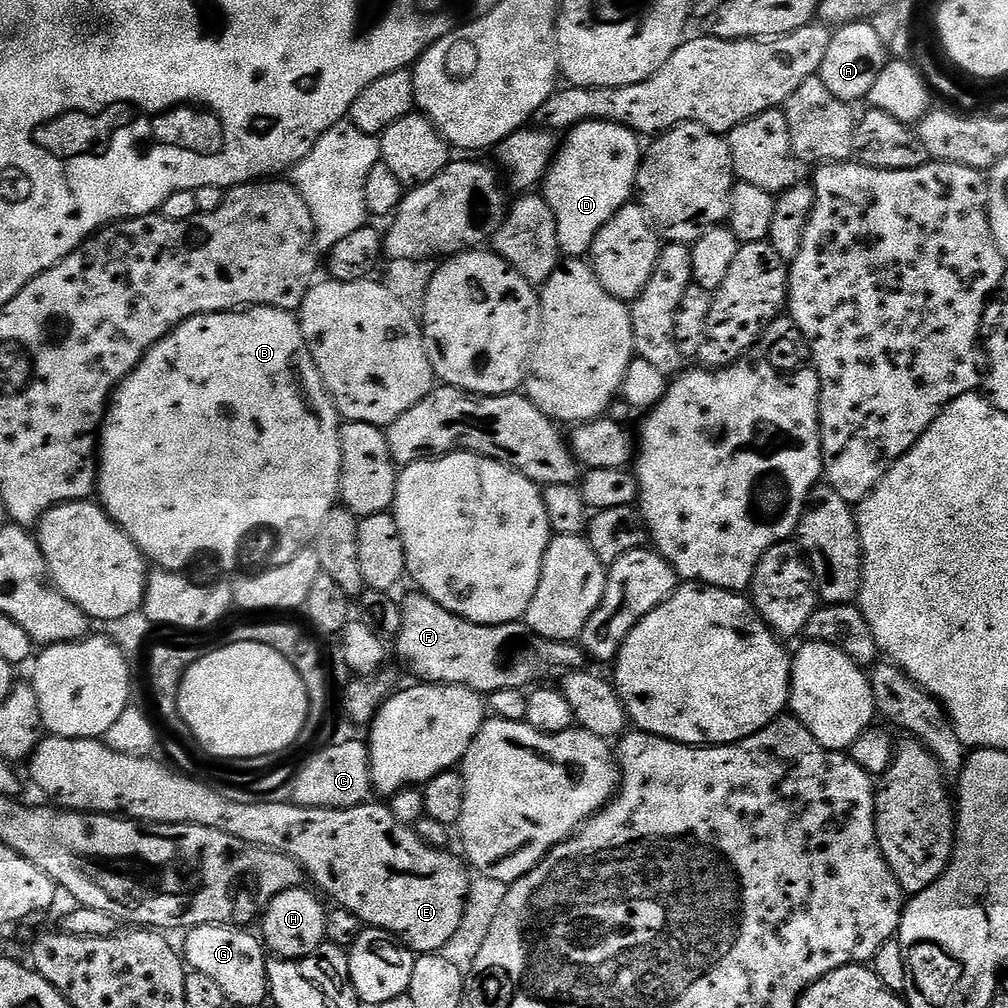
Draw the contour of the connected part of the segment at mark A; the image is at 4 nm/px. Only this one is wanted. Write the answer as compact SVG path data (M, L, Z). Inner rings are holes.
M871 22L842 24L832 32L818 75L822 82L826 82L826 90L830 90L834 98L845 102L863 101L870 94L870 86L878 82L878 74L882 74L889 59L889 49L878 38Z

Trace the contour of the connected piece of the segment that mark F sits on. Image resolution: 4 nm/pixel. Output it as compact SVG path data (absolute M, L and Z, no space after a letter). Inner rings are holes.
M415 595L403 597L400 609L402 626L394 641L394 652L395 655L396 652L400 655L401 662L416 675L417 681L425 684L457 684L472 692L487 694L511 688L524 690L529 687L528 683L536 686L541 682L551 681L548 680L551 676L560 678L566 672L575 672L585 667L586 657L575 643L542 638L530 631L523 622L498 625L475 624L456 616L428 596Z

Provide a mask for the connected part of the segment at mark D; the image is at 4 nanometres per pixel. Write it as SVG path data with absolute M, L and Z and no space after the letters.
M601 120L582 122L563 137L562 143L556 149L556 157L548 167L548 175L542 181L542 195L554 214L560 250L565 257L587 257L592 251L592 243L598 230L602 230L602 226L606 226L606 222L614 218L616 211L633 199L636 192L636 175L642 159L640 143L641 137L629 128Z

